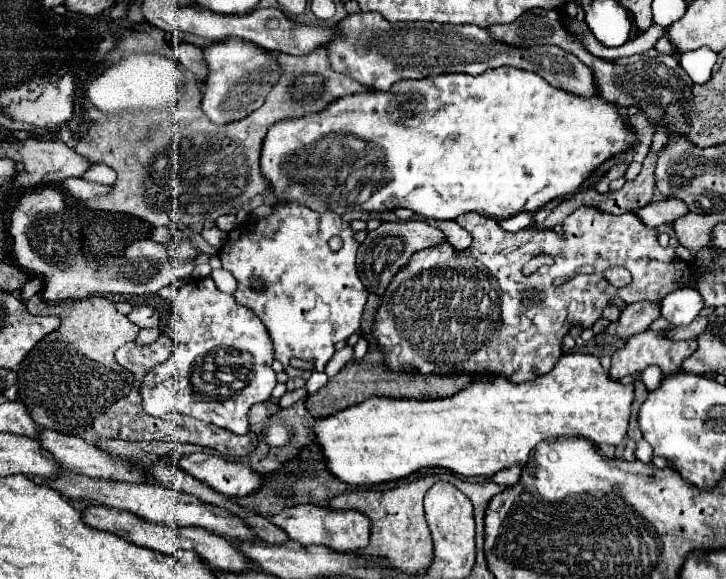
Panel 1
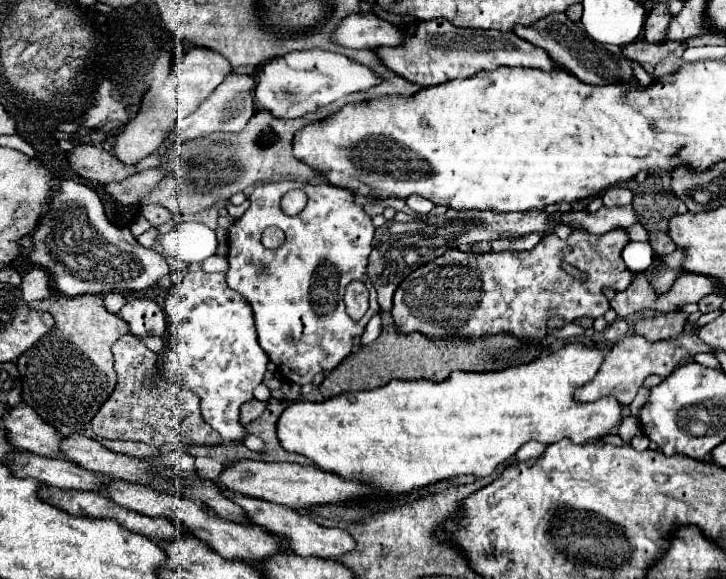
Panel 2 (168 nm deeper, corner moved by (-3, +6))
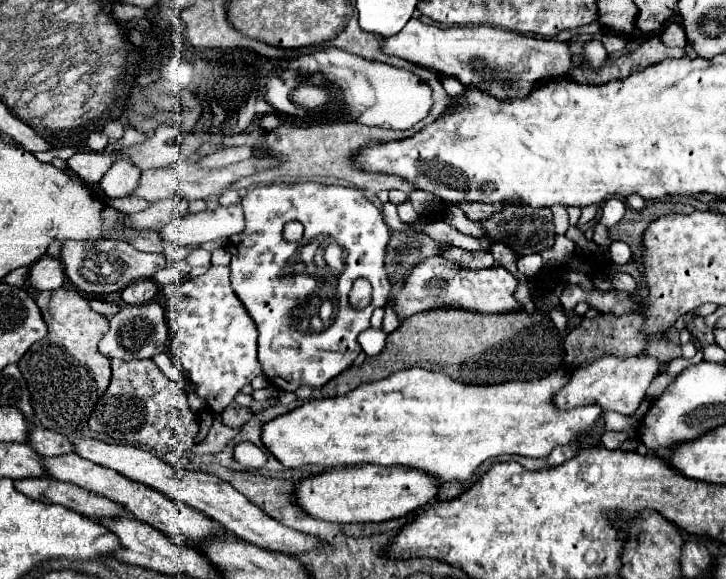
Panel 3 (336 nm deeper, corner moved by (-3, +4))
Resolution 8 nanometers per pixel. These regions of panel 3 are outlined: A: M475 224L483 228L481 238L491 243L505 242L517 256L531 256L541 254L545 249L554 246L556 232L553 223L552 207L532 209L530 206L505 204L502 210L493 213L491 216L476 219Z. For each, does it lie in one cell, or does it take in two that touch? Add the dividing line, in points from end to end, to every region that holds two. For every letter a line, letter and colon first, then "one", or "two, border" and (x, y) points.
A: one

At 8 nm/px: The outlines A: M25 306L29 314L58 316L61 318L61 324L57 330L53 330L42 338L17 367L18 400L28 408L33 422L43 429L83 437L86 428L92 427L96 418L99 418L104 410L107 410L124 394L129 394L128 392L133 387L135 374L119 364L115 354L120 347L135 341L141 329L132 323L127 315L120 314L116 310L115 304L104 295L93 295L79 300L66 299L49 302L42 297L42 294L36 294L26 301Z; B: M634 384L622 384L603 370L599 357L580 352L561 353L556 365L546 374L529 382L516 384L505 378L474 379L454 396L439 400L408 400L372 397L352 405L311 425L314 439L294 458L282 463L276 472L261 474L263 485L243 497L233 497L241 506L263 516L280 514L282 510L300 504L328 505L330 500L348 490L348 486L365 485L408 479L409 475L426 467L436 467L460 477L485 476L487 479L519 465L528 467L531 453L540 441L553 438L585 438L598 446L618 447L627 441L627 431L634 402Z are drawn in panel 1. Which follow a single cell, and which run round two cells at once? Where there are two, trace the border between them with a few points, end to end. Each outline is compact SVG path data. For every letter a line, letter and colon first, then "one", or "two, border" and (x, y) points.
A: one
B: two, border (314, 437), (320, 446), (327, 468), (345, 484)

